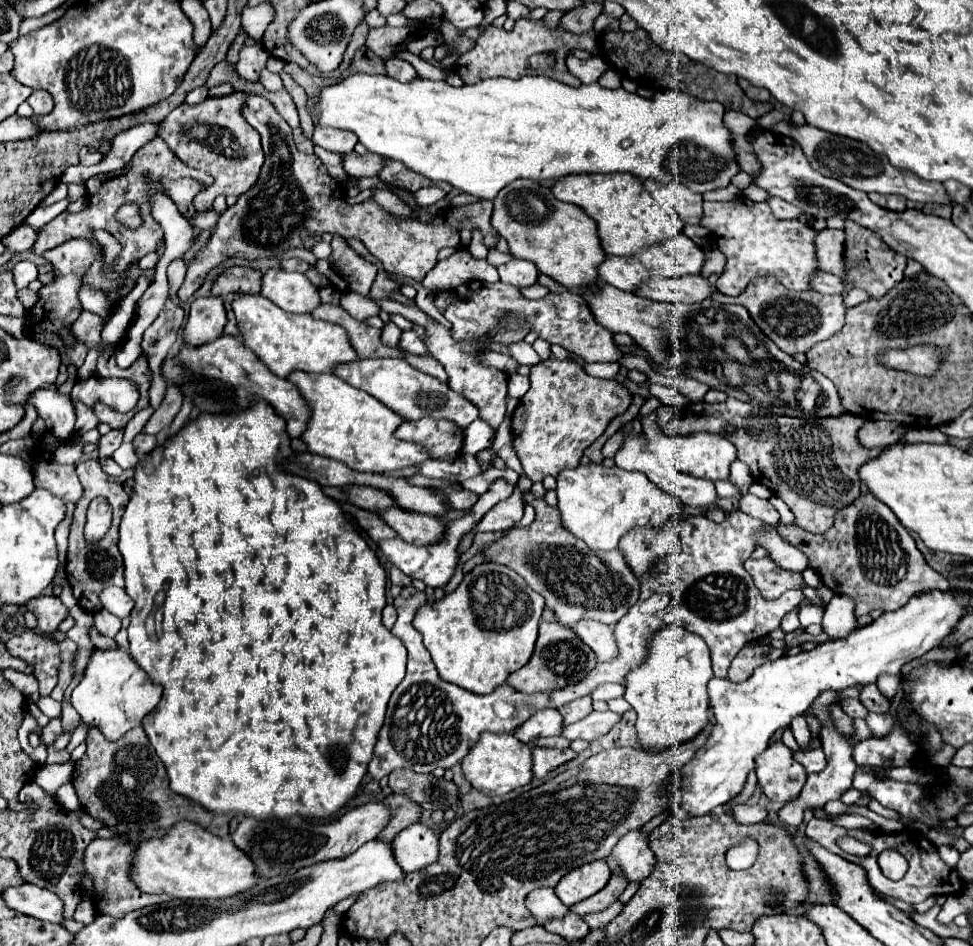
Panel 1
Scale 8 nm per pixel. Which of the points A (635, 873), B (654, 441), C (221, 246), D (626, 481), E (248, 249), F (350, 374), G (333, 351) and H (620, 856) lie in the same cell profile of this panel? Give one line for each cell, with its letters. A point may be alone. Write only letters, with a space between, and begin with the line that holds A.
A H
B
C E
D
F
G

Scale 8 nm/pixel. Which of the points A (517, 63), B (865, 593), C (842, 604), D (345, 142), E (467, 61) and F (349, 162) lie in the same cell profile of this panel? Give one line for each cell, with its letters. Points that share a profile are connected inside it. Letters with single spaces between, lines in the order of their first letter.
A E
B
C
D
F

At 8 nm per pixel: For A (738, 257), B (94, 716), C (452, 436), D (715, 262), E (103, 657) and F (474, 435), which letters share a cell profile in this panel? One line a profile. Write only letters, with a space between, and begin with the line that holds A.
A
B E
C
D
F

